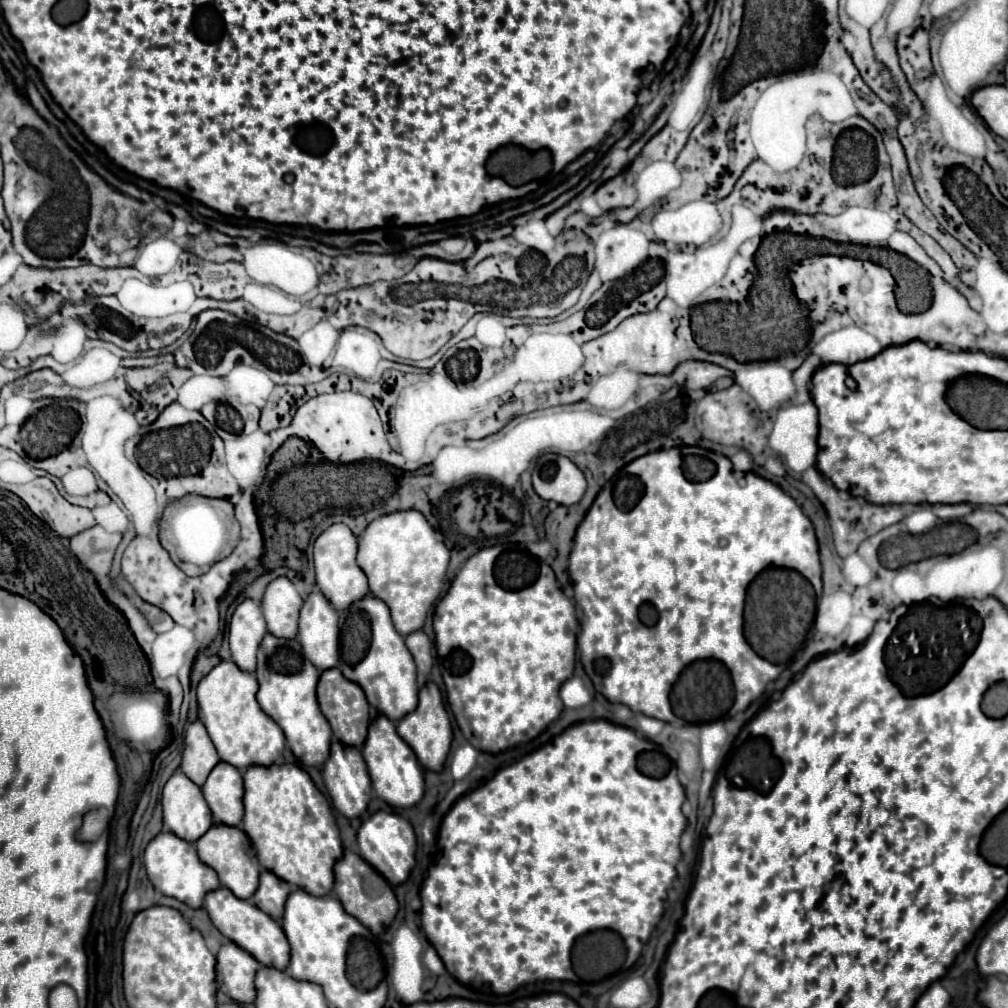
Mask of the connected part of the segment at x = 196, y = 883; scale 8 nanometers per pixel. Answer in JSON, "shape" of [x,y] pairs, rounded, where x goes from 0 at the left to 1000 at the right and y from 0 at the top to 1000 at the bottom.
{"shape":[[[158,825],[144,841],[142,847],[144,863],[150,873],[150,877],[164,889],[172,889],[180,895],[184,895],[189,901],[197,901],[201,897],[201,891],[207,883],[217,881],[215,865],[207,859],[203,859],[193,843],[193,837],[184,835],[182,831],[176,831],[172,825]]]}

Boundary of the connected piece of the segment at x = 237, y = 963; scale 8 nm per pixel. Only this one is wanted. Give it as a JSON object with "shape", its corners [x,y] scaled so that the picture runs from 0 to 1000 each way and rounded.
{"shape":[[[225,935],[215,944],[215,978],[233,994],[247,996],[253,992],[251,970],[259,956],[233,935]]]}

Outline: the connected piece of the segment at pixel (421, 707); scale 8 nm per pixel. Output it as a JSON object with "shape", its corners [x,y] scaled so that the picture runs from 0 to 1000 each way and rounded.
{"shape":[[[424,677],[416,685],[414,702],[394,716],[394,726],[398,728],[398,732],[402,732],[402,736],[406,736],[406,740],[410,740],[410,746],[414,748],[414,754],[422,762],[434,764],[434,766],[439,762],[439,756],[443,752],[449,728],[447,728],[447,716],[445,716],[445,710],[441,706],[441,700],[439,700],[438,687],[436,687],[432,677]]]}

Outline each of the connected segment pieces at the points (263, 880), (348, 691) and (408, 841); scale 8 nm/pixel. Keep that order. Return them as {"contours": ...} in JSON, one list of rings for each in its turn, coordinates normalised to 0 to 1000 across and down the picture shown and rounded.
{"contours":[[[[261,863],[259,869],[257,869],[257,881],[253,883],[253,887],[249,889],[249,895],[263,903],[269,911],[277,913],[279,907],[281,907],[281,897],[283,897],[283,891],[287,889],[289,885],[289,879],[275,871],[271,865],[267,863]]],[[[334,663],[320,665],[314,679],[314,694],[316,694],[318,706],[322,708],[322,712],[326,712],[332,732],[336,732],[344,740],[354,740],[354,742],[360,740],[362,724],[366,720],[366,698],[362,694],[358,681],[354,681],[352,677],[346,677]]],[[[372,806],[366,810],[354,823],[354,837],[356,837],[356,847],[362,855],[366,855],[374,865],[378,865],[388,879],[394,879],[404,873],[410,857],[412,857],[412,825],[406,813],[402,813],[396,808],[390,806]]]]}

